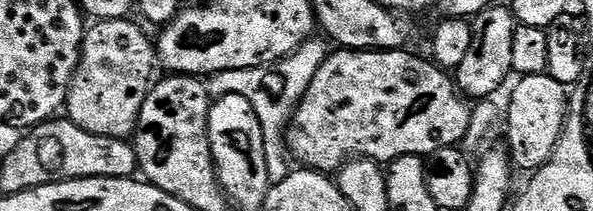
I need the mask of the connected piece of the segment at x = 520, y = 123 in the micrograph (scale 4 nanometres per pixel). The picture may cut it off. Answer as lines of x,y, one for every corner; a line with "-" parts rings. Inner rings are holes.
548,73
543,75
522,75
516,81
518,83
514,85
513,92
509,95
509,116
506,114
503,119
505,135
509,138
507,150
512,166
516,170
518,167
521,171
536,173
549,163
549,158
555,153
557,142
560,141
561,134
565,131
565,119
569,116
571,95
570,92
565,92
568,91
566,84
553,79

